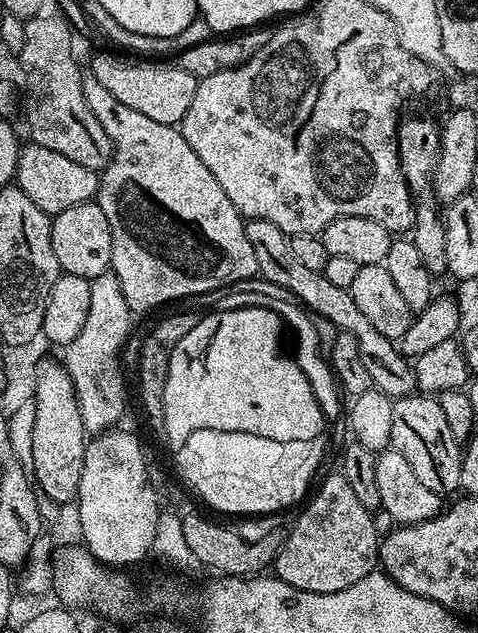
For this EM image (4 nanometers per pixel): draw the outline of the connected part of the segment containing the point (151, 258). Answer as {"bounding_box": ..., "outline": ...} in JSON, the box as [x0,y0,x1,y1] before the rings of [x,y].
{"bounding_box":[82,73,258,313],"outline":[[[91,73],[84,75],[82,89],[86,93],[86,105],[90,105],[94,117],[98,117],[102,129],[106,129],[106,137],[110,137],[112,142],[112,160],[103,171],[99,172],[98,202],[102,213],[106,213],[106,221],[110,221],[110,237],[112,238],[110,271],[111,274],[118,277],[118,285],[122,285],[122,297],[126,297],[126,305],[130,310],[133,313],[140,313],[140,311],[150,310],[151,307],[160,307],[163,303],[170,302],[171,299],[184,299],[187,295],[204,295],[207,291],[216,293],[229,285],[243,284],[240,283],[243,279],[248,279],[251,275],[255,276],[258,272],[258,261],[254,257],[254,245],[250,245],[250,237],[246,237],[244,216],[232,204],[230,197],[226,197],[226,193],[222,193],[222,185],[218,185],[218,181],[214,181],[214,173],[210,173],[210,169],[206,169],[206,165],[202,165],[198,153],[194,153],[194,149],[190,149],[179,126],[162,125],[162,121],[153,121],[152,118],[130,109],[130,105],[122,105],[122,101],[118,101],[118,97],[113,97]]]}

